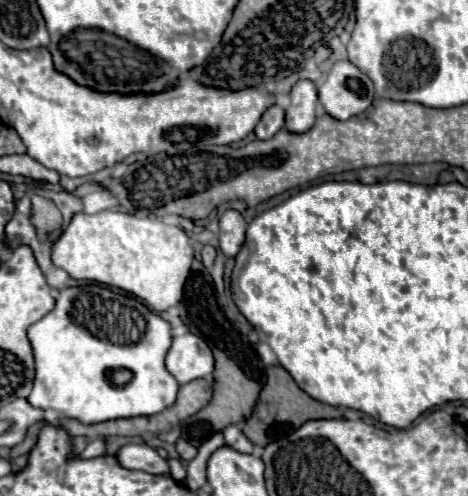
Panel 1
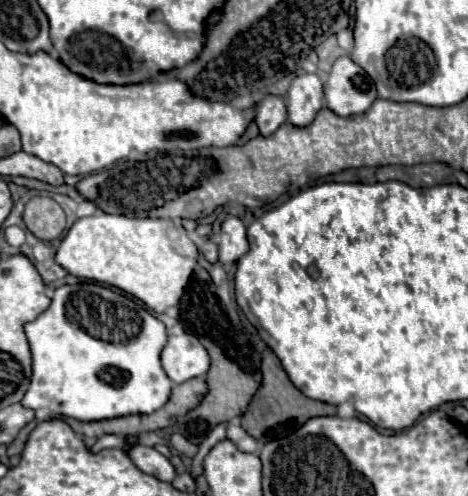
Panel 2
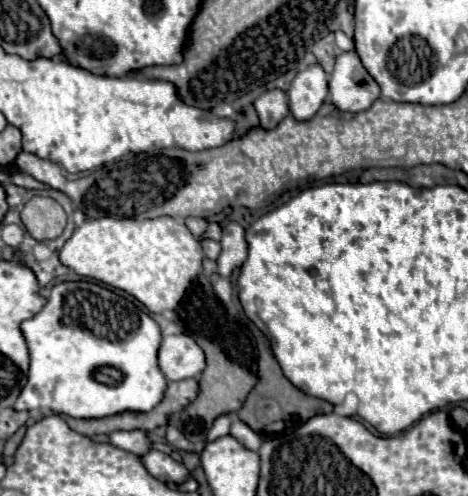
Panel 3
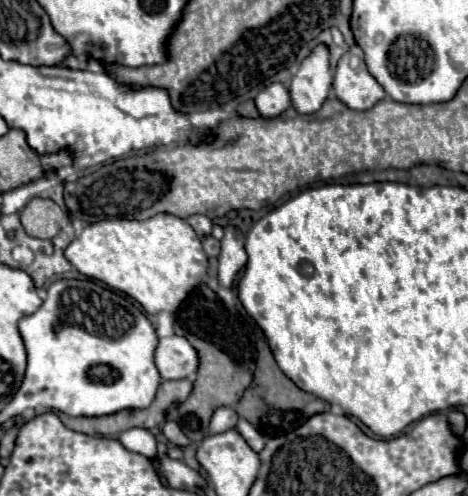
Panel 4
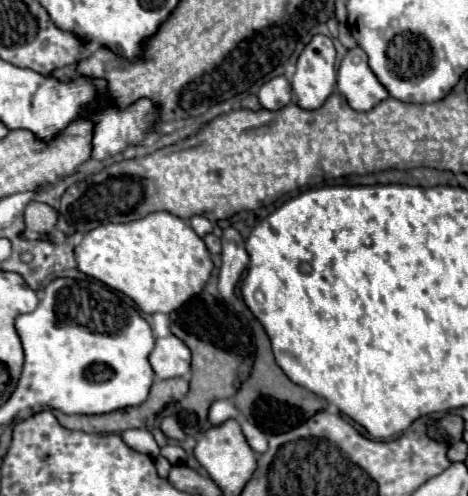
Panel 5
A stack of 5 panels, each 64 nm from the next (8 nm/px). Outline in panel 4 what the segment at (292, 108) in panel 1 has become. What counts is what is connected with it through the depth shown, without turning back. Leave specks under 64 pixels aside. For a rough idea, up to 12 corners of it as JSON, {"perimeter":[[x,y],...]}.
{"perimeter":[[330,48],[302,60],[288,90],[300,114],[320,110],[332,88]]}

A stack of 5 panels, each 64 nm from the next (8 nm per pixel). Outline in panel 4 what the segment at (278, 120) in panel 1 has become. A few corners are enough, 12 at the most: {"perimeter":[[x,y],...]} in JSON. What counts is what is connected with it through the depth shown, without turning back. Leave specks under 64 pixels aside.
{"perimeter":[[272,82],[254,102],[268,118],[292,106],[286,84]]}

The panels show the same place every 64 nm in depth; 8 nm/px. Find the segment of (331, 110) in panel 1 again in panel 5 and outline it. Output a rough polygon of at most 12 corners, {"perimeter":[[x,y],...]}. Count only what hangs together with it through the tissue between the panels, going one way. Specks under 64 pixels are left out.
{"perimeter":[[362,48],[338,68],[338,90],[354,110],[388,98]]}

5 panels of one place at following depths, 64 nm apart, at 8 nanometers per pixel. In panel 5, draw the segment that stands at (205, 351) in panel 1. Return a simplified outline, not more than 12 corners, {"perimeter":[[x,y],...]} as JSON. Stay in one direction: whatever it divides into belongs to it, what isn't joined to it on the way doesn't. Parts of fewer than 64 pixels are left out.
{"perimeter":[[176,336],[156,338],[148,356],[156,378],[190,374],[190,350]]}

